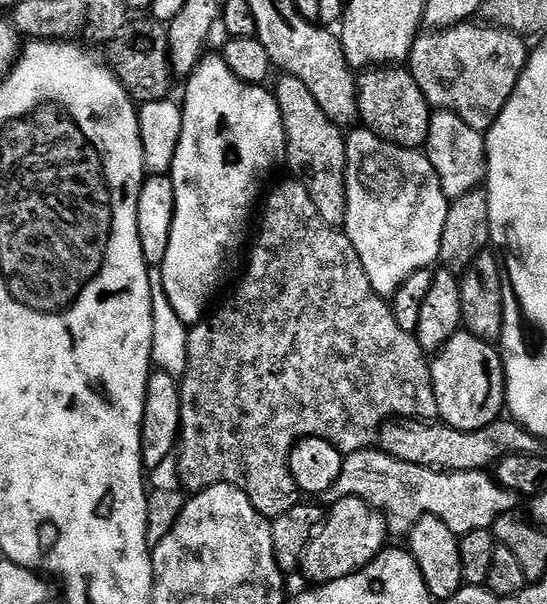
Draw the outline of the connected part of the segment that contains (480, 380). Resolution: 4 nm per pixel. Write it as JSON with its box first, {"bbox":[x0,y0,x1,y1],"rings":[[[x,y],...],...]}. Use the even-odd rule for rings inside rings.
{"bbox":[430,332,506,430],"rings":[[[459,332],[448,340],[448,344],[444,344],[444,348],[433,355],[430,362],[430,375],[432,376],[432,384],[434,385],[434,395],[436,396],[436,404],[438,405],[438,418],[447,426],[451,426],[453,430],[479,430],[488,424],[499,421],[503,417],[506,410],[506,370],[502,366],[502,355],[497,345],[480,340],[476,335],[469,332]]]}

